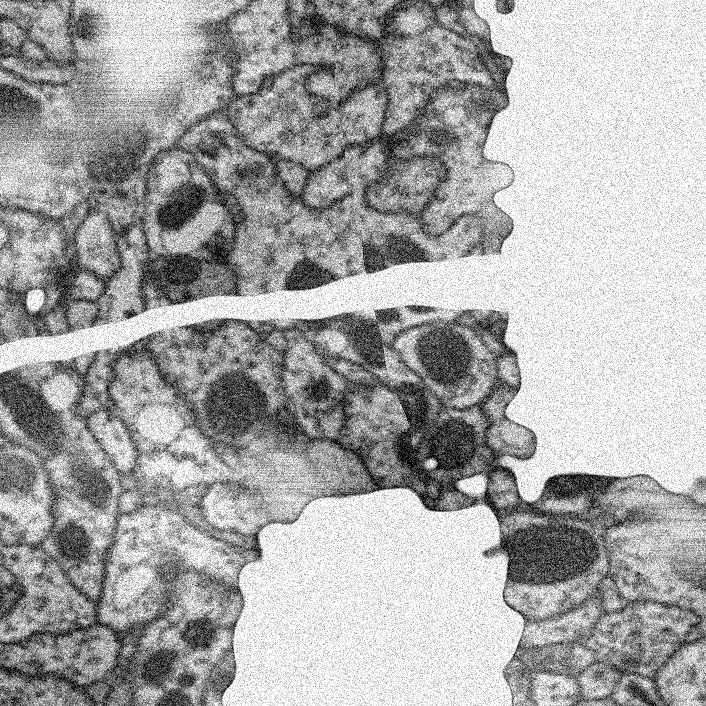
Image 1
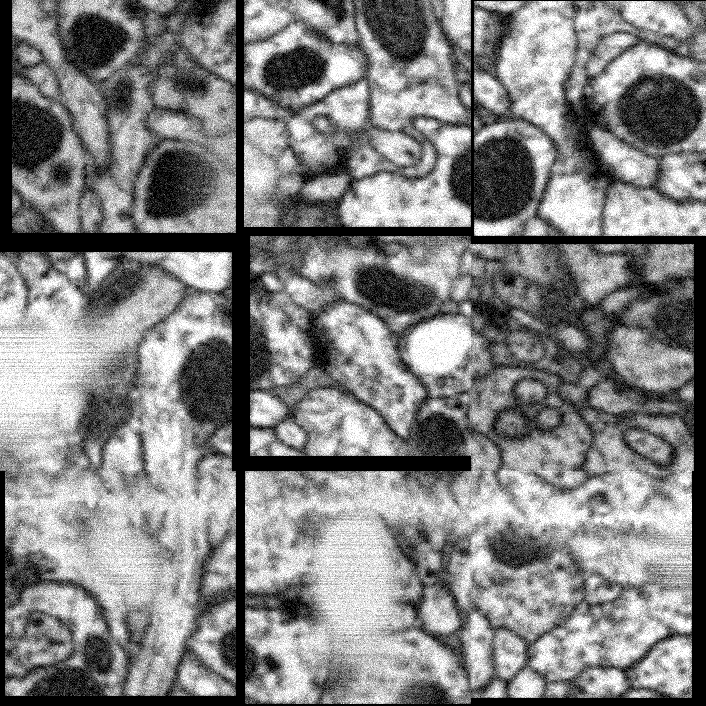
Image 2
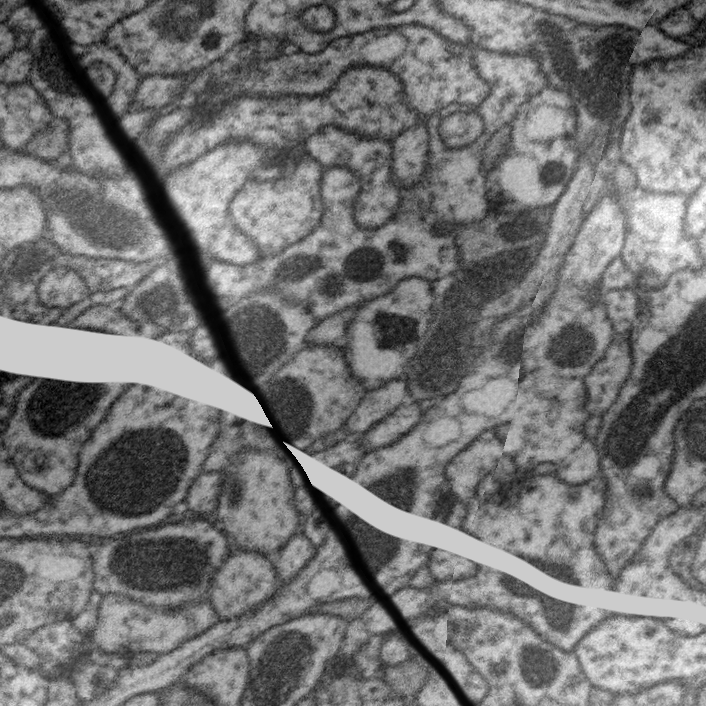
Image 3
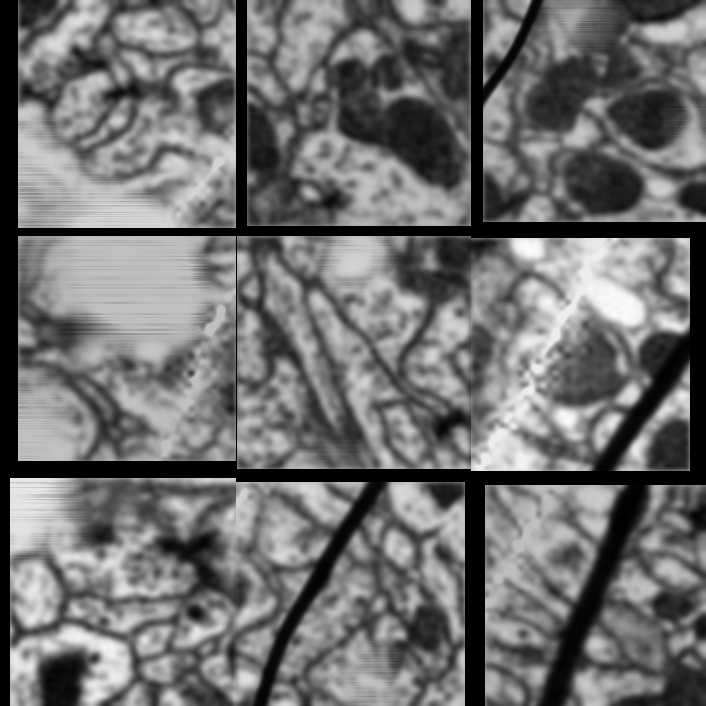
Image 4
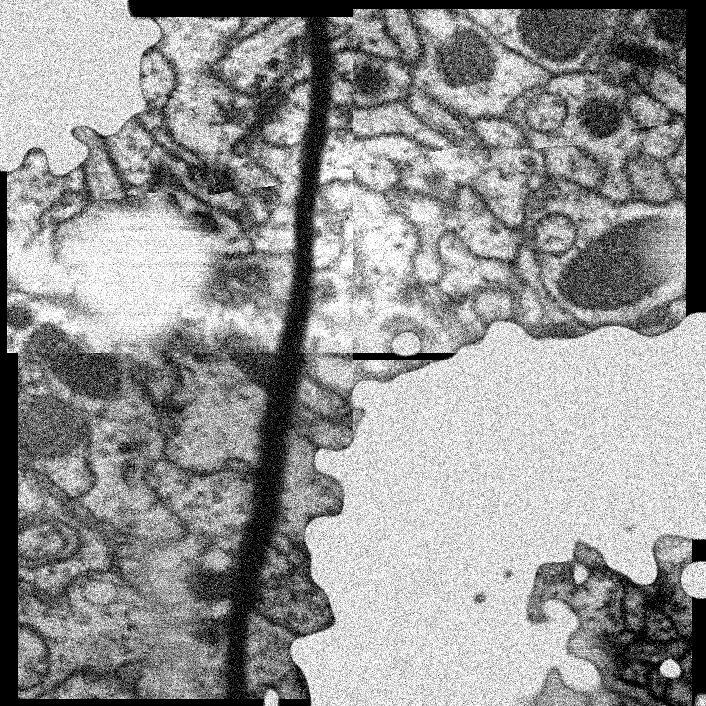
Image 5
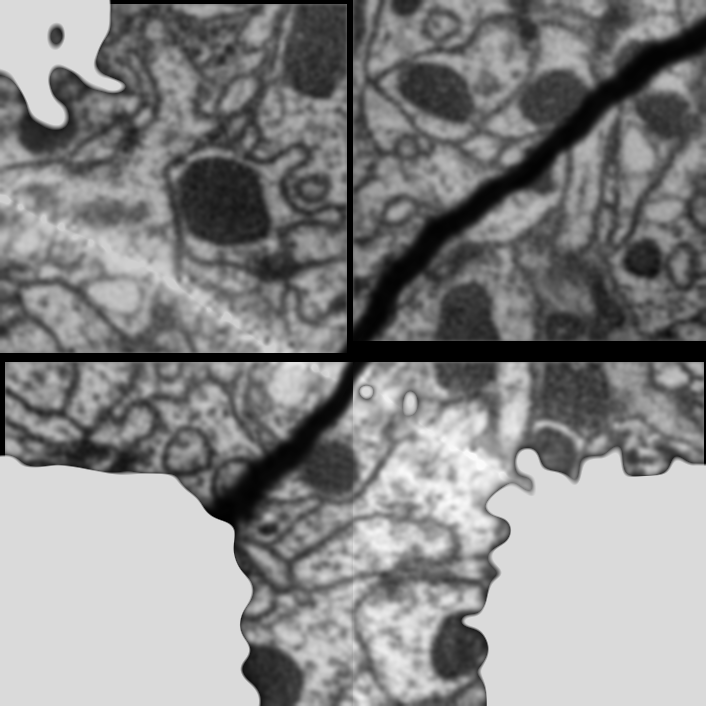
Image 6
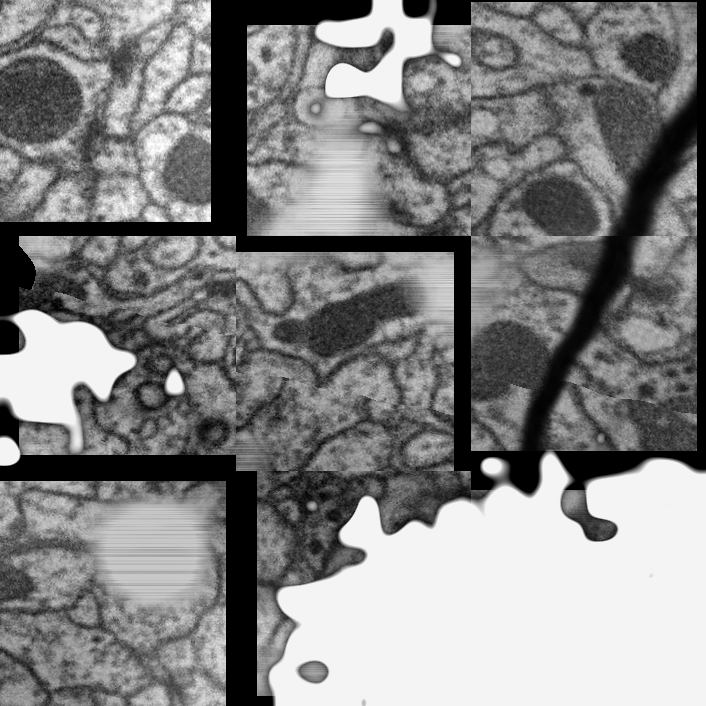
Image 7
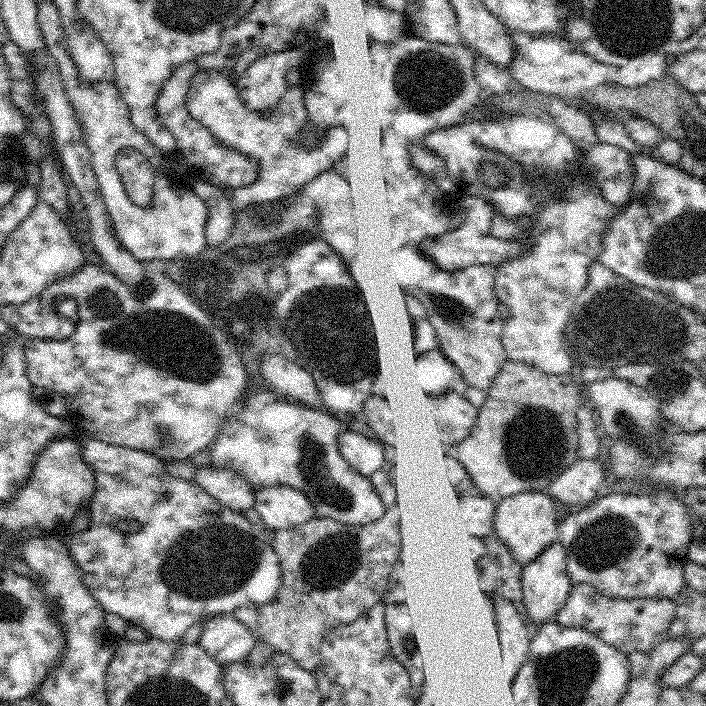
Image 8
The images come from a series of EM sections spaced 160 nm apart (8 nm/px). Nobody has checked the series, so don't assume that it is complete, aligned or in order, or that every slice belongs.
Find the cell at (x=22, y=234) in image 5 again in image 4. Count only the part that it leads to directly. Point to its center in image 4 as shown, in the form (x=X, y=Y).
(x=255, y=70)

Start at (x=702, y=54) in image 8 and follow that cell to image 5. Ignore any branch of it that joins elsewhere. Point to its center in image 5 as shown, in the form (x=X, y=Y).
(x=648, y=113)

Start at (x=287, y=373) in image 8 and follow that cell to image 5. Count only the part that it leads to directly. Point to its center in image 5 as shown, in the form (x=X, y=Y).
(x=325, y=403)

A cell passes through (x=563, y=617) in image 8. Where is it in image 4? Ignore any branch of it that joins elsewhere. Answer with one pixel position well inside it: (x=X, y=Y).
(x=122, y=618)

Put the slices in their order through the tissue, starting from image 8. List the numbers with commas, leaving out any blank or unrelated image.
8, 4, 5, 3, 1, 7, 2, 6

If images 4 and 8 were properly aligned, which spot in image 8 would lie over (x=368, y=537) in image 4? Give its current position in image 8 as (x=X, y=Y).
(x=389, y=526)

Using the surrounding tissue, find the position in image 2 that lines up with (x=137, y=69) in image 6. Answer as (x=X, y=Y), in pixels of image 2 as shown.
(x=573, y=51)

